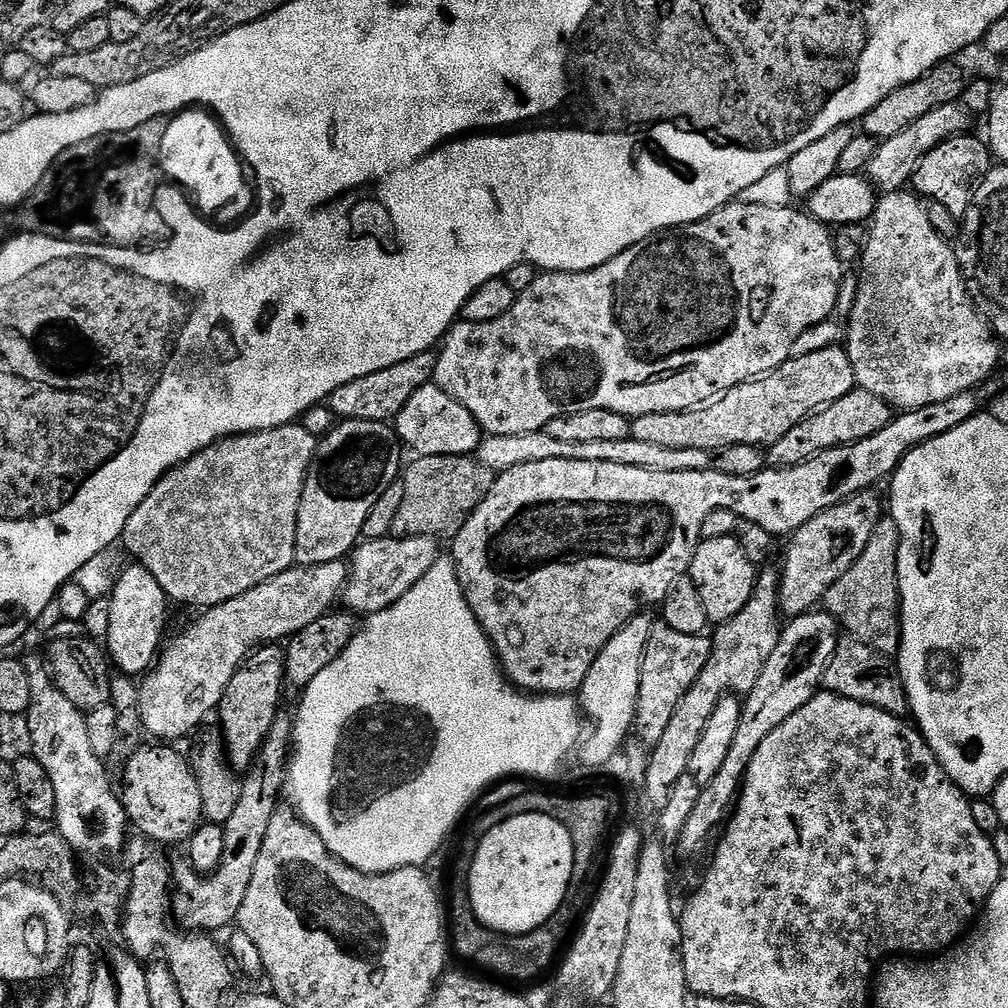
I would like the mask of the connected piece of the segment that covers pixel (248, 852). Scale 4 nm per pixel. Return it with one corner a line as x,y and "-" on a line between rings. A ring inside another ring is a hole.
281,710
274,718
274,726
270,726
270,734
264,739
264,744
251,768
247,769
246,779
242,784
242,795
238,802
236,815
230,817
222,827
225,830
225,852
220,865
211,874
201,874
192,864
183,862
174,868
174,891
170,896
170,912
176,915
181,929
195,930
197,933
216,934
219,928
235,921
242,910
242,901
246,899
246,890
250,890
250,878
254,878
254,862
258,862
258,850
262,850
262,842
266,838
266,829
270,826
270,818
278,810
282,793
286,788
286,773
290,767
290,741
294,736
294,720
287,711

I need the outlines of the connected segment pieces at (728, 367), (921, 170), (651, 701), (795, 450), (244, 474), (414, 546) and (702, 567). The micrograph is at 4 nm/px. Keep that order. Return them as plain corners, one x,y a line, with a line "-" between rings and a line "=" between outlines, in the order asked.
733,202
719,208
717,212
711,212
705,220
696,220
692,224
683,225
683,227
665,230
649,240
638,242
634,246
627,248
622,254
618,254
614,258
610,258
610,262
606,262
602,266
598,266
594,270
586,270
585,272
545,272
541,271
535,282
526,287
526,290
517,295
514,306
510,306
510,310
506,314
502,314
502,318
494,318
494,322
466,322
461,319
452,325
448,330
447,336
444,337
438,348
436,357
436,374
434,383
445,391
446,394
461,403
480,423
480,427
488,436
505,436
506,434
530,434
547,429
550,422
554,422
563,416
573,416
582,410
610,410
617,412
629,418
637,416
645,416
646,414
658,414
659,412
687,412
693,408
701,407
719,397
721,394
728,392
731,388
737,388
740,384
745,384
748,380
755,380
759,377
766,376
774,371
778,366
782,366
787,360
792,359
792,347
806,330
811,327
818,326
824,321
831,321
837,311
840,303
840,290
846,279
846,266
838,258
836,253
836,241
833,233
830,231
829,225
823,224
821,220
815,220
813,216
809,216
807,211
796,209
796,206
787,208
775,208
774,206
758,206
757,204
745,204
743,202
=
973,134
955,136
942,146
930,150
926,158
918,166
914,177
914,188
924,200
942,202
950,214
962,218
968,213
968,207
972,205
972,194
975,192
985,174
994,167
994,157
989,145
983,139
980,140
=
663,622
653,623
652,633
644,651
642,674
638,686
638,702
636,703
636,724
644,732
659,734
666,730
670,718
674,718
674,710
678,710
678,702
686,698
686,690
694,686
698,674
702,674
702,666
712,653
712,641
707,635
678,634
678,630
670,630
=
855,387
850,394
838,398
833,404
827,404
819,412
813,412
811,416
798,422
798,426
794,426
790,434
782,434
778,442
767,445
767,463
773,468
798,466
826,450
834,450
847,444
861,442
864,438
870,438
878,430
883,430
893,417
892,405
878,398
878,394
870,394
870,390
=
321,402
305,410
302,417
302,423
293,422
283,424
280,428
271,428
261,432
243,432
240,436
227,436
225,440
218,440
208,448
203,448
198,454
194,454
188,460
183,460
181,464
171,468
160,481
146,494
146,498
130,514
130,518
124,527
122,537
122,548
125,553
135,563
142,565
150,574
154,574
158,586
168,596
169,601
180,604
189,604
196,610
207,610
218,606
222,602
230,602
230,598
238,598
238,594
246,594
246,590
254,590
262,582
282,574
288,568
296,564
296,523
298,522
298,506
302,498
304,483
308,477
308,472
312,468
312,462
316,458
318,447
317,438
323,438
336,427
338,416
333,409
329,408
327,403
=
406,536
364,540
350,556
350,575
342,593
342,604
352,612
371,614
390,607
414,586
438,559
437,541
431,536
=
735,535
722,538
701,539
696,552
690,557
690,575
694,586
698,586
698,594
702,594
702,606
706,606
706,614
713,625
727,624
750,602
750,594
756,589
757,565
742,554
742,546

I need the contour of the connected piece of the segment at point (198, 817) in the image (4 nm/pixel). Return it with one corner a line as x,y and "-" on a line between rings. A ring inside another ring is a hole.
141,746
123,764
124,792
122,801
127,823
137,828
141,837
157,845
180,844
192,839
204,820
202,794
198,794
198,782
192,773
187,755
175,752
172,746

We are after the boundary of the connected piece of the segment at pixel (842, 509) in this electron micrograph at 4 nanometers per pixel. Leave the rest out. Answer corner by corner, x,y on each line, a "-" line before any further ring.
869,490
858,493
841,504
835,504
830,510
822,510
806,526
792,533
787,541
788,553
784,556
784,568
780,572
780,610
785,617
800,616
811,612
823,601
824,595
858,562
870,534
885,515
886,508
880,505
876,492

